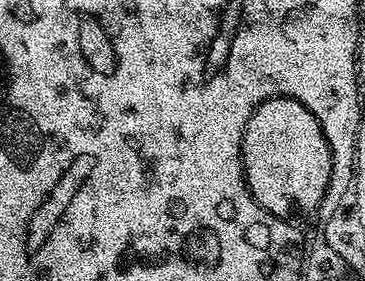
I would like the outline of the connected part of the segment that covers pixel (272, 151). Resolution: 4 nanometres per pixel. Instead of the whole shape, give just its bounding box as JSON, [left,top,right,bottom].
[241,98,334,206]

